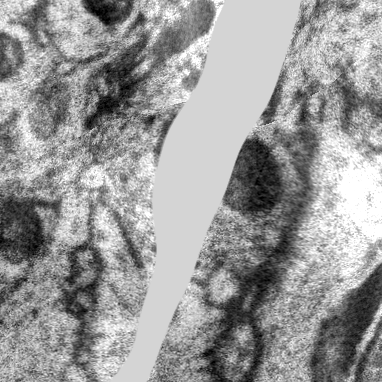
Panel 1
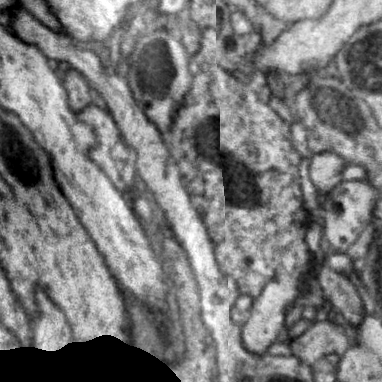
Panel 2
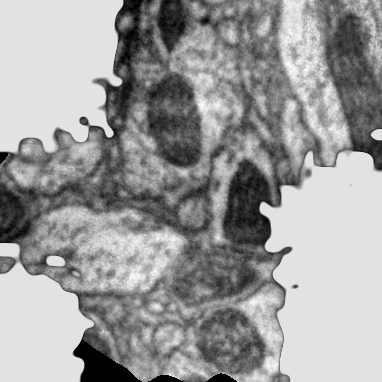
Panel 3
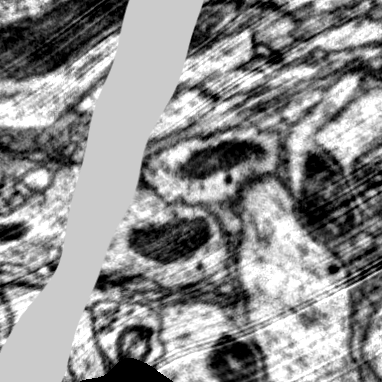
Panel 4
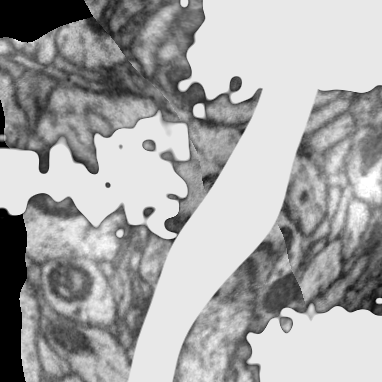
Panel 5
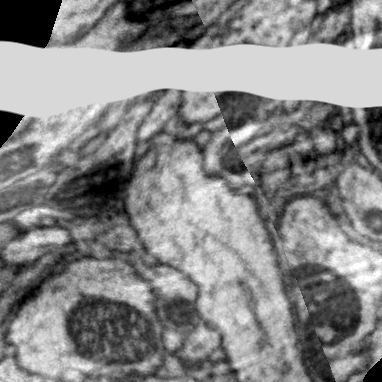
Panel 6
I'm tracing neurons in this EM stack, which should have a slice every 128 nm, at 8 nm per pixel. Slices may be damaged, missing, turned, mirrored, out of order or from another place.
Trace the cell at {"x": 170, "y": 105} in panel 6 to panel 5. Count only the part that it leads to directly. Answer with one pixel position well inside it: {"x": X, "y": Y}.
{"x": 359, "y": 213}

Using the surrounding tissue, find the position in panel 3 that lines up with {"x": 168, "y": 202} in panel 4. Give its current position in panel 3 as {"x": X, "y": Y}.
{"x": 214, "y": 111}

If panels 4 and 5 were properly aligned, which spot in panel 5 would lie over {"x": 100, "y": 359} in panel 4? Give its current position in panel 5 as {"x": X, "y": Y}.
{"x": 65, "y": 321}

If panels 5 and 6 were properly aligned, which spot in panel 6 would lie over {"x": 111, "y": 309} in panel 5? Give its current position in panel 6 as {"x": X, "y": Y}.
{"x": 344, "y": 165}

